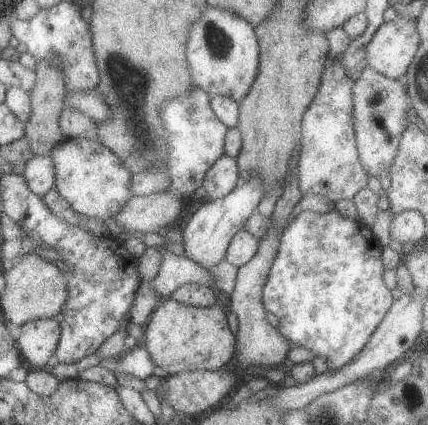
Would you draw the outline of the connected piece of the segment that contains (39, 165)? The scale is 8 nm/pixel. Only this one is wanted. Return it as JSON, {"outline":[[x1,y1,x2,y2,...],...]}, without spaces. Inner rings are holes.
{"outline":[[34,156,26,166,26,179,34,193,44,197,56,187,57,169,52,156]]}

